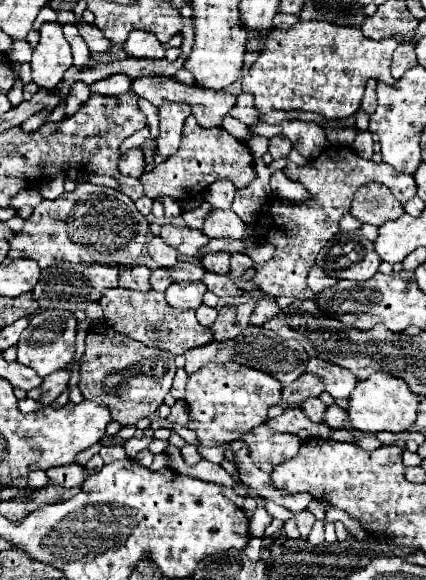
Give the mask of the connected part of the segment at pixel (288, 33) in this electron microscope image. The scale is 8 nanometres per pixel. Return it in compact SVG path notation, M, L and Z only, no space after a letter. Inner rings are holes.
M297 22L291 28L277 28L269 34L265 50L243 76L243 92L255 96L259 112L273 110L309 110L329 120L341 120L355 114L361 106L363 90L369 78L393 84L389 64L397 40L369 40L359 28L341 28L323 22Z

